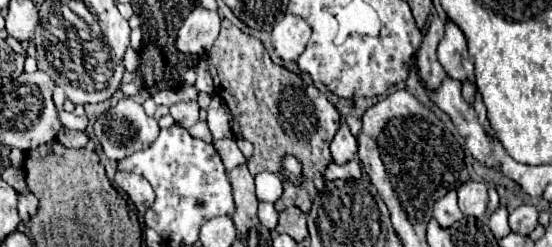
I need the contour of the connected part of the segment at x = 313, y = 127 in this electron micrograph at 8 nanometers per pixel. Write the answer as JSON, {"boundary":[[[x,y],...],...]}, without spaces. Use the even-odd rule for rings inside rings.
{"boundary":[[[222,20],[222,30],[212,52],[208,52],[208,62],[216,94],[222,96],[232,112],[232,130],[236,138],[242,136],[254,146],[254,154],[248,160],[250,174],[272,172],[282,180],[284,194],[274,204],[278,212],[298,206],[308,214],[318,194],[316,182],[326,182],[324,170],[332,160],[330,142],[340,128],[336,106],[312,82],[276,66],[262,42],[238,30],[230,20]],[[290,160],[296,160],[300,170],[292,172]]]}

